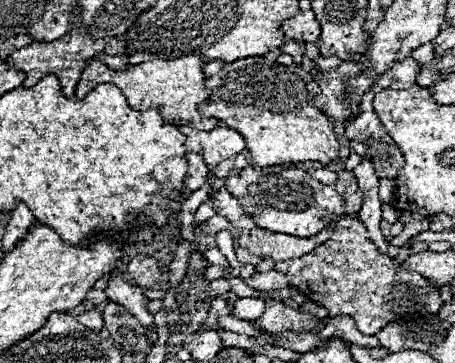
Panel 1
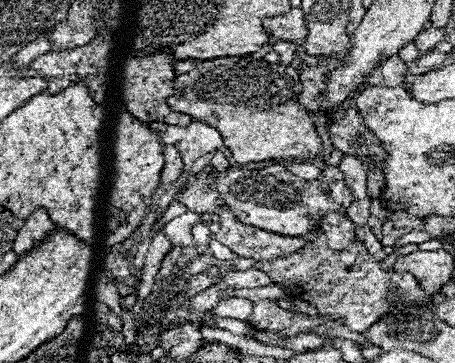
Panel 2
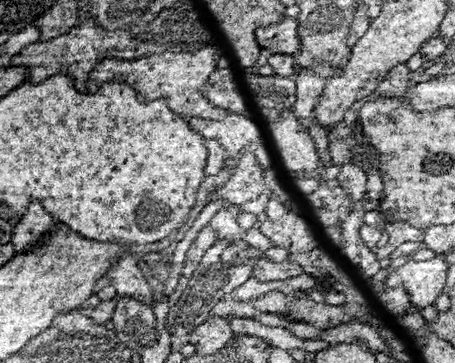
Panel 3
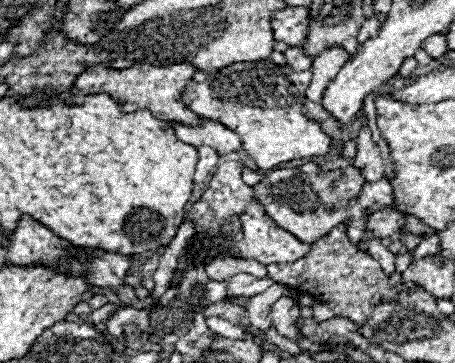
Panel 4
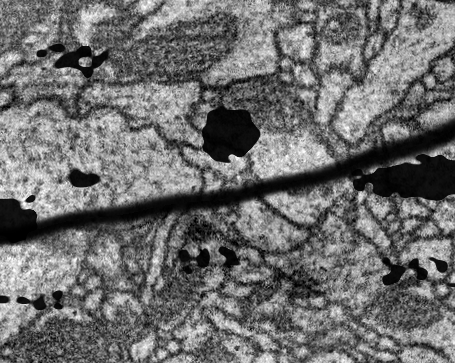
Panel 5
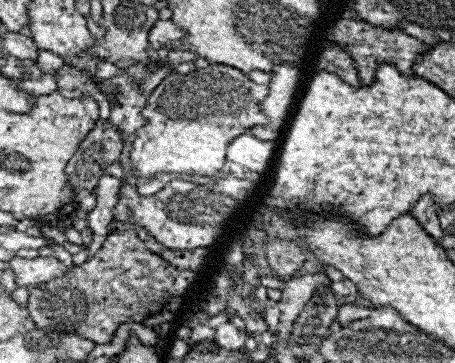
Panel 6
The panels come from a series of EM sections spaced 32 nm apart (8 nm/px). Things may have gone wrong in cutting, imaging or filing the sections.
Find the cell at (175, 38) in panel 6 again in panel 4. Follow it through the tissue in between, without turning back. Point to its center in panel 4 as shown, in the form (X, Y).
(290, 26)

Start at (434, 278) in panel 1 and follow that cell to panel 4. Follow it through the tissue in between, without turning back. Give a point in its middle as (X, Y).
(441, 281)

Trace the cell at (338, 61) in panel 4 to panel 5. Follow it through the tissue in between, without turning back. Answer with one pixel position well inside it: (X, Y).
(331, 87)

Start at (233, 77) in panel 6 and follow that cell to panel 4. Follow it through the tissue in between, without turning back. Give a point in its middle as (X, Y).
(265, 102)

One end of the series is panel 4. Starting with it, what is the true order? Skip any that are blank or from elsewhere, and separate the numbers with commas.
4, 5, 3, 2, 1, 6

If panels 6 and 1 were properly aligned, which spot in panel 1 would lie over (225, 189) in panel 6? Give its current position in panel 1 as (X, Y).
(254, 176)

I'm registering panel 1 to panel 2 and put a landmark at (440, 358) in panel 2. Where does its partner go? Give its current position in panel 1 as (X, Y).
(448, 359)

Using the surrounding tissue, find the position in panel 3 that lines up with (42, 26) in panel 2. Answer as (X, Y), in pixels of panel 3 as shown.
(35, 12)

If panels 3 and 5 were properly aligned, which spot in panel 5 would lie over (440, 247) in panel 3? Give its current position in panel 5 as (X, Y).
(446, 223)

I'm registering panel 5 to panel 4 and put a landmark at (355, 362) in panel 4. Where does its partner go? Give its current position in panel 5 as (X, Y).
(352, 351)

